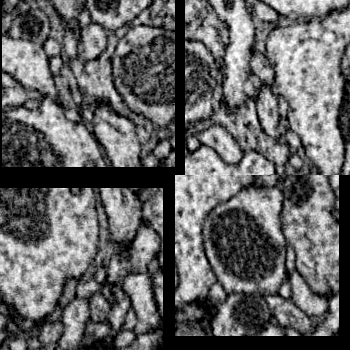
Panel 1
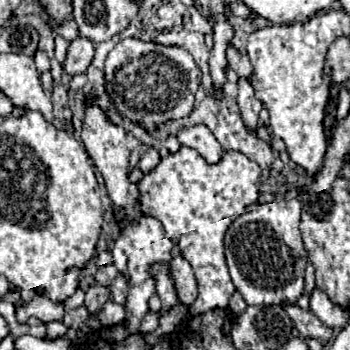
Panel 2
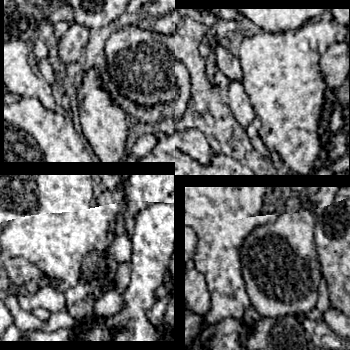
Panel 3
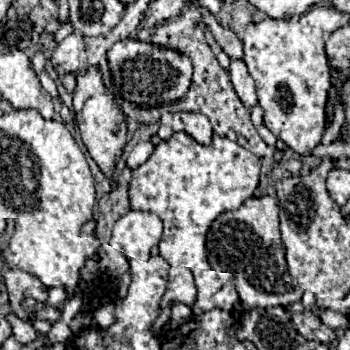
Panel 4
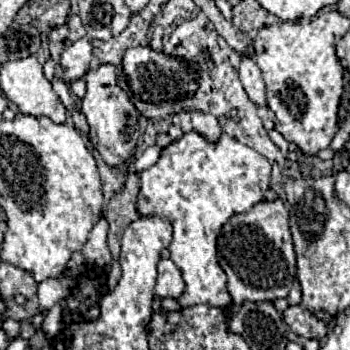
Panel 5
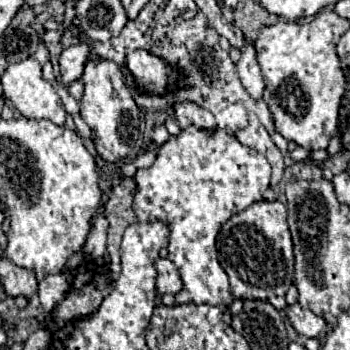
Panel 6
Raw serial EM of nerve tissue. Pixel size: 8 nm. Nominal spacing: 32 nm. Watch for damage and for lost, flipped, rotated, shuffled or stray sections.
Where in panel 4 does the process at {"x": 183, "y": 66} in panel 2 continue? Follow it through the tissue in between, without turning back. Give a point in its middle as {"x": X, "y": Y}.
{"x": 148, "y": 76}

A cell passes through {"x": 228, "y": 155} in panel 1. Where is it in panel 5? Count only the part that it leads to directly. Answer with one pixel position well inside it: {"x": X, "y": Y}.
{"x": 206, "y": 125}

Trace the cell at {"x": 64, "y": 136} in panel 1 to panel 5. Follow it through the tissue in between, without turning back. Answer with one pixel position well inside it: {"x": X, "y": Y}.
{"x": 45, "y": 179}

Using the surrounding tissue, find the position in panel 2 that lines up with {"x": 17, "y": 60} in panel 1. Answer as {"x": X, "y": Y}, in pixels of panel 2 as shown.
{"x": 6, "y": 72}

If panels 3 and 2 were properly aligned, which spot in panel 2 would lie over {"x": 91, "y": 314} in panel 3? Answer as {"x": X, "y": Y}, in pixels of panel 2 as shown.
{"x": 87, "y": 322}

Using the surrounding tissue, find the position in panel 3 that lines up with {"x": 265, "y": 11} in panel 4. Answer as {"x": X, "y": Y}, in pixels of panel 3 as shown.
{"x": 261, "y": 25}

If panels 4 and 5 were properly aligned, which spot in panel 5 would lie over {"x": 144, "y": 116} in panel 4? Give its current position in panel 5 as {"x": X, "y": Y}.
{"x": 155, "y": 119}

